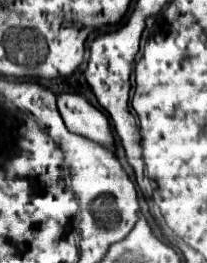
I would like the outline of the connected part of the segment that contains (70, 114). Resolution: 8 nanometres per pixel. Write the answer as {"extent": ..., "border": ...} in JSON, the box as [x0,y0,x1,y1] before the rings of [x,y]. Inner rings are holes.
{"extent":[58,93,116,153],"border":[[[74,93],[60,95],[58,111],[60,111],[68,131],[82,135],[82,137],[110,149],[112,153],[116,153],[108,117],[102,111],[98,111],[94,105],[90,105],[84,97],[74,95]]]}

